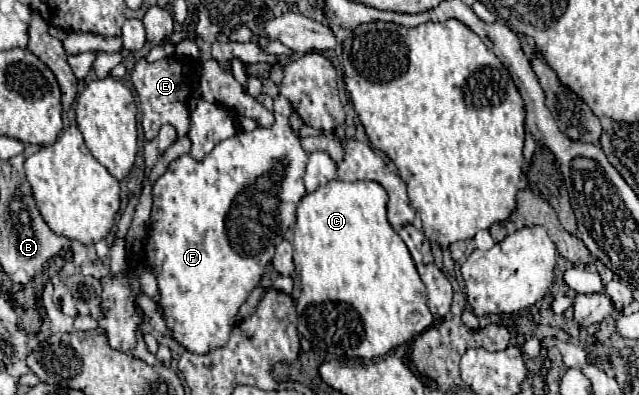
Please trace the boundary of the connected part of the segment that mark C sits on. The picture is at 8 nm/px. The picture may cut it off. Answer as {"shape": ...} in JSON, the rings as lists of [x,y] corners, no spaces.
{"shape":[[[330,181],[298,203],[294,231],[294,291],[298,331],[334,359],[374,359],[396,345],[412,341],[434,321],[426,307],[426,287],[414,267],[410,251],[386,219],[388,195],[374,181]]]}

